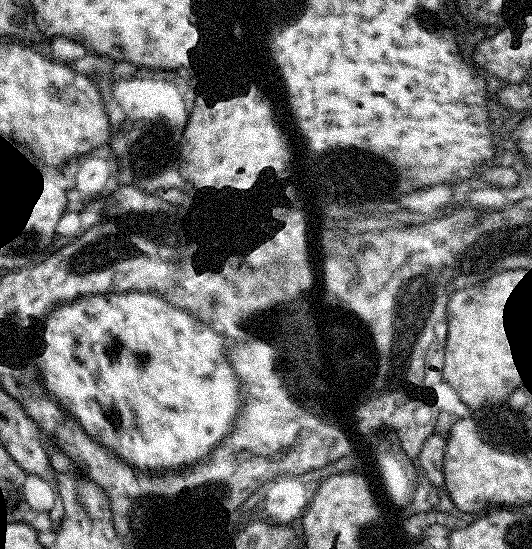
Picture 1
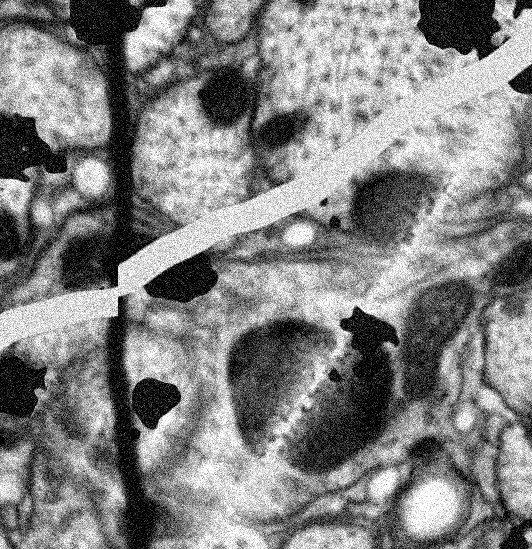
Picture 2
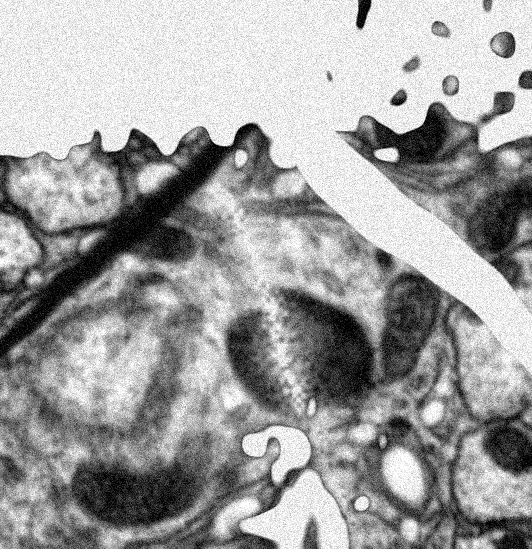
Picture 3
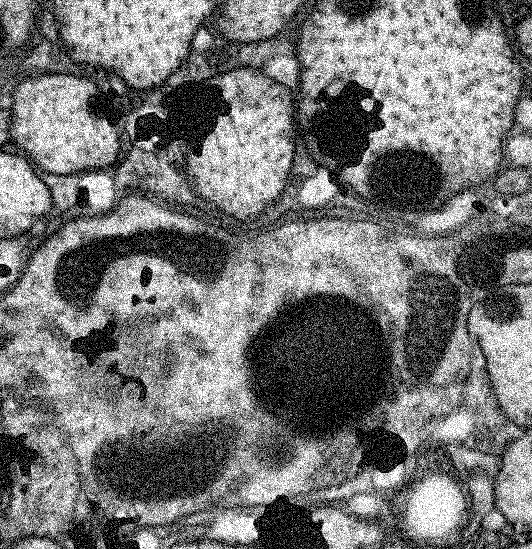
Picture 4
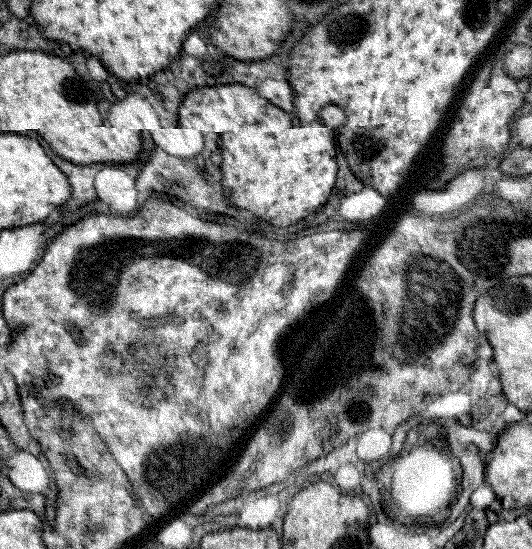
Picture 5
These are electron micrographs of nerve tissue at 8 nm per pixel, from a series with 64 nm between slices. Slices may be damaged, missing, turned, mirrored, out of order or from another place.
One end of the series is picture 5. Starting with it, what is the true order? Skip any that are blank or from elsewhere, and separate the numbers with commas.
5, 4, 3, 2, 1

